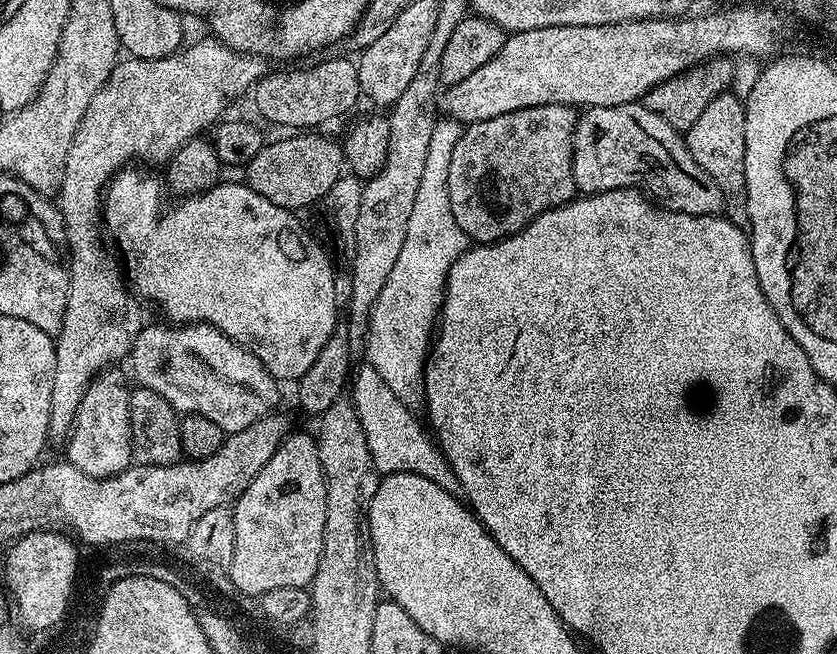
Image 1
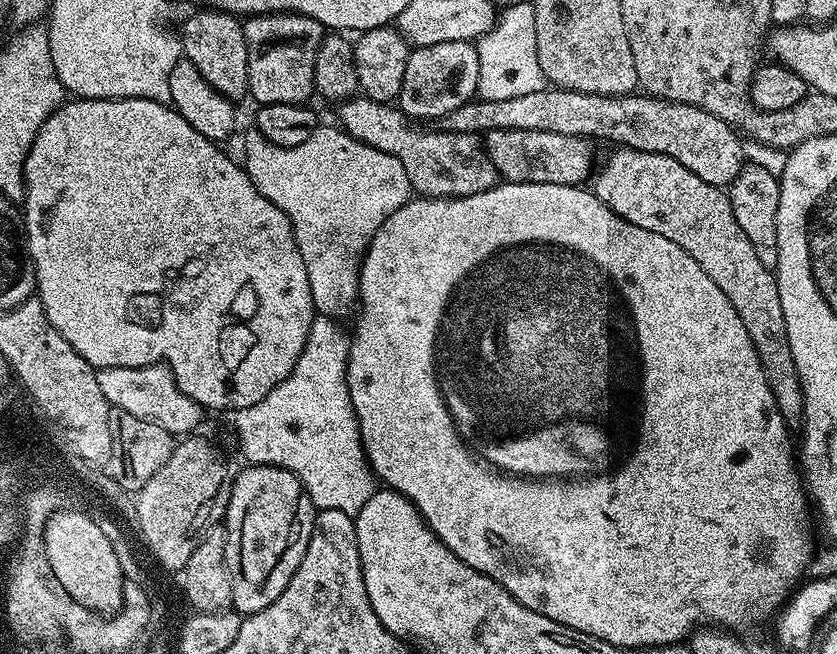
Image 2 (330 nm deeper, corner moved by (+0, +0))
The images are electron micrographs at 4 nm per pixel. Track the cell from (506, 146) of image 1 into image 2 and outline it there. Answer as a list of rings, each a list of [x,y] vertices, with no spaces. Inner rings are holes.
[[[357,94],[351,100],[343,101],[339,108],[339,127],[358,142],[374,150],[382,150],[386,154],[396,156],[398,162],[402,162],[402,170],[406,170],[411,191],[417,197],[457,200],[482,194],[495,188],[498,183],[496,167],[490,162],[479,135],[471,136],[439,130],[423,132],[420,129],[423,127],[406,122],[406,117],[399,107],[374,102],[363,94]]]

